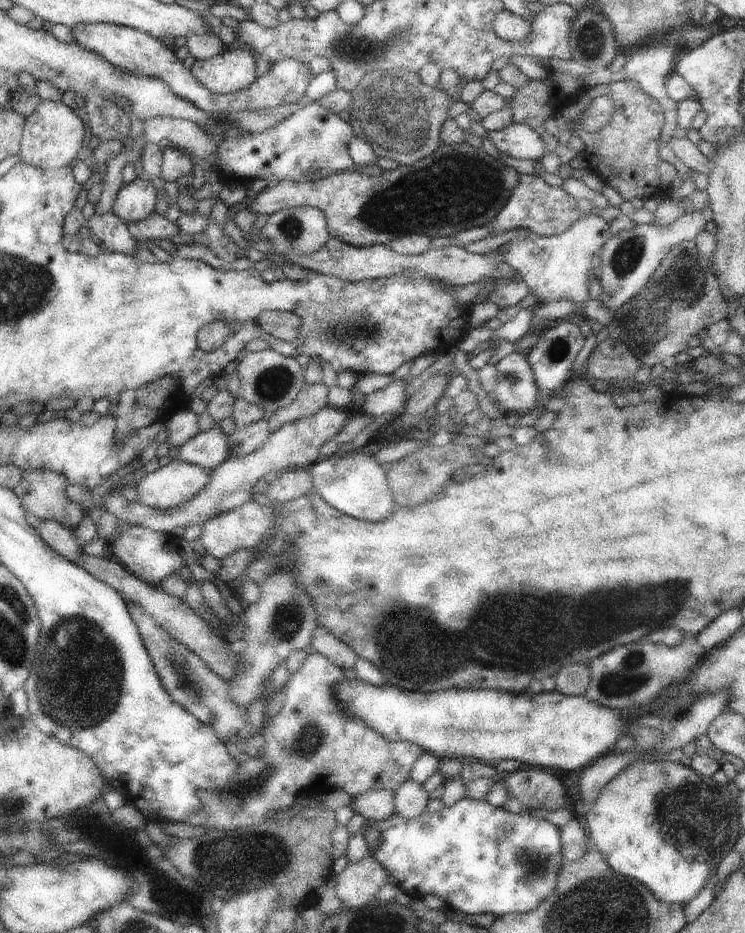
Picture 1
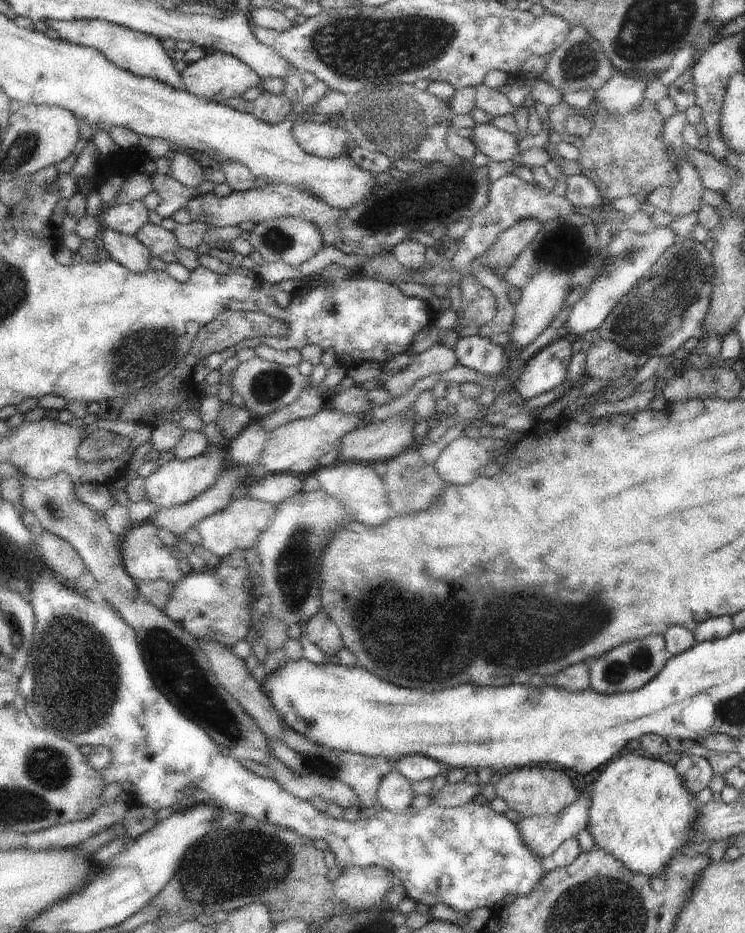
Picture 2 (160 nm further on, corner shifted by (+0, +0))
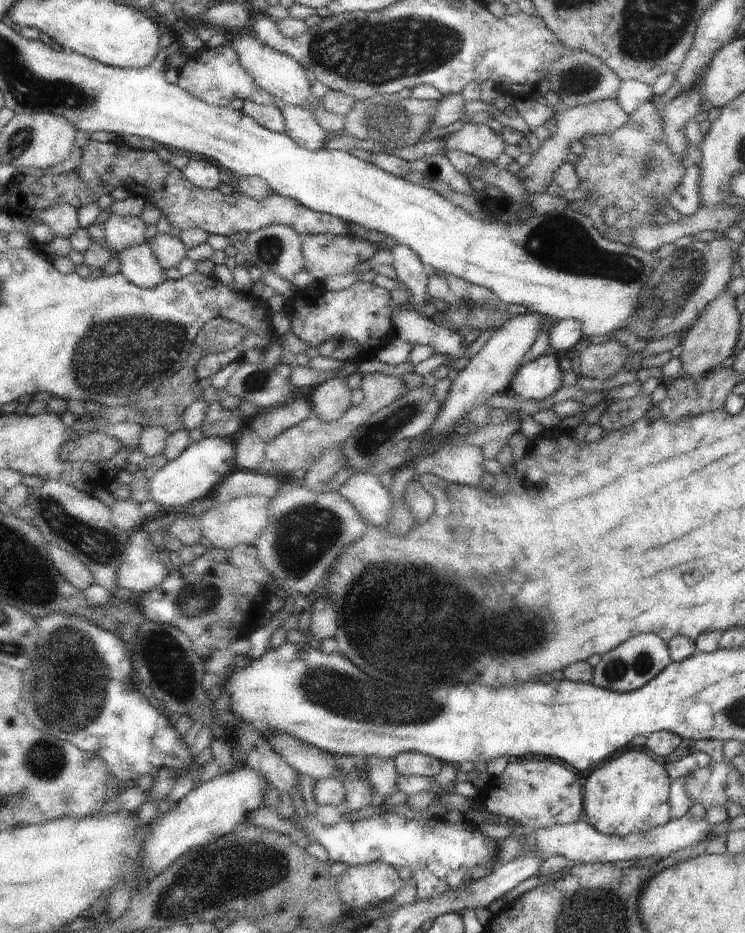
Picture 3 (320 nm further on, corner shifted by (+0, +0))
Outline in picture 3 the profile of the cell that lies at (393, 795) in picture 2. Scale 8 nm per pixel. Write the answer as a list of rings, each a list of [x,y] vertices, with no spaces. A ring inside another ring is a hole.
[[[367,756],[365,764],[367,765],[367,779],[374,788],[378,789],[381,798],[398,791],[397,778],[400,774],[396,770],[393,759]]]

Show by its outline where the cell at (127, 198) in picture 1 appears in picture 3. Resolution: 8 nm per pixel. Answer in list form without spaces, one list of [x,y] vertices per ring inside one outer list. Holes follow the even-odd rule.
[[[112,214],[102,224],[104,238],[114,252],[122,252],[130,246],[140,246],[144,242],[146,224],[139,216],[117,216]]]

